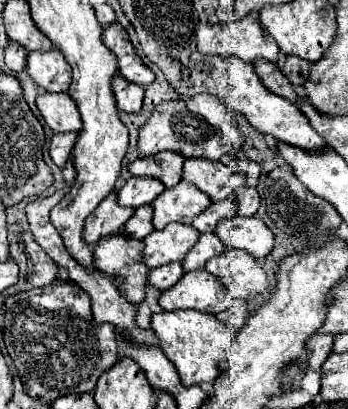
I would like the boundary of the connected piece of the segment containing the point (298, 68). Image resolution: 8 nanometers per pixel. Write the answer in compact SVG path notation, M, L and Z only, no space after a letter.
M287 55L285 65L281 67L283 75L291 81L291 85L305 85L305 81L309 79L309 69L311 69L311 63L295 55Z

